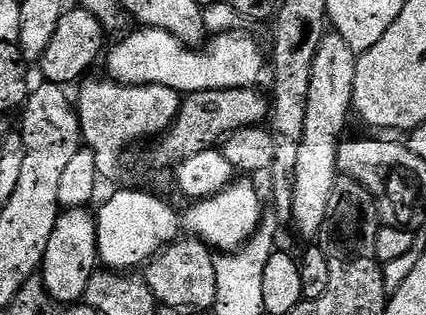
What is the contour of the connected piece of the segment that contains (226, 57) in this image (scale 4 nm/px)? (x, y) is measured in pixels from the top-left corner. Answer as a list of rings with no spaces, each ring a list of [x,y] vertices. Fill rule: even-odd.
[[[143,27],[135,30],[139,31],[125,36],[105,55],[108,71],[106,74],[114,82],[124,83],[126,87],[165,85],[184,96],[189,96],[198,91],[255,87],[259,74],[262,71],[264,74],[265,71],[264,48],[262,51],[249,36],[242,35],[242,30],[239,29],[224,31],[208,38],[201,49],[192,49],[171,33],[165,33],[165,29]]]

